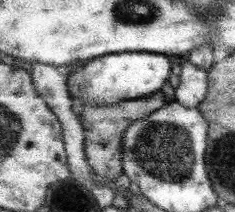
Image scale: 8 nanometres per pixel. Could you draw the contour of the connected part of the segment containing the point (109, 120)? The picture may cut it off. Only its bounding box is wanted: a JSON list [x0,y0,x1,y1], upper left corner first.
[79,90,170,179]

